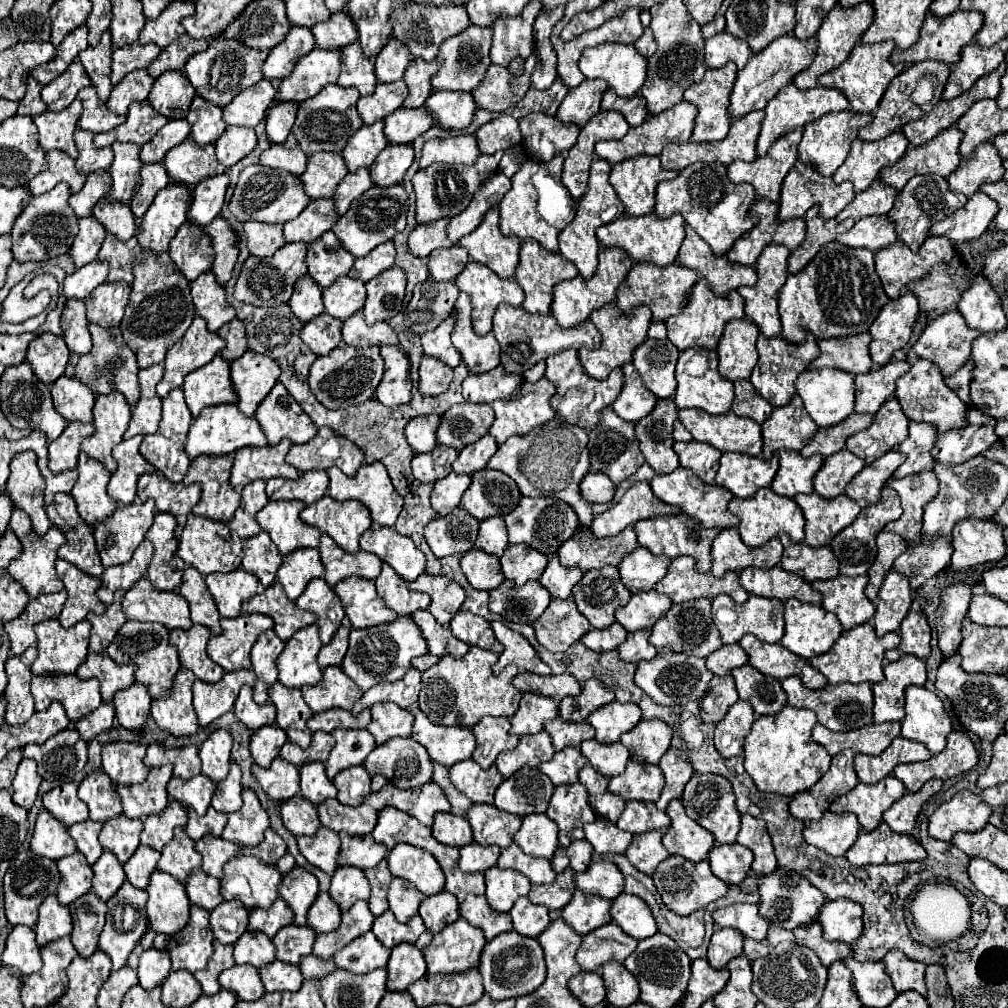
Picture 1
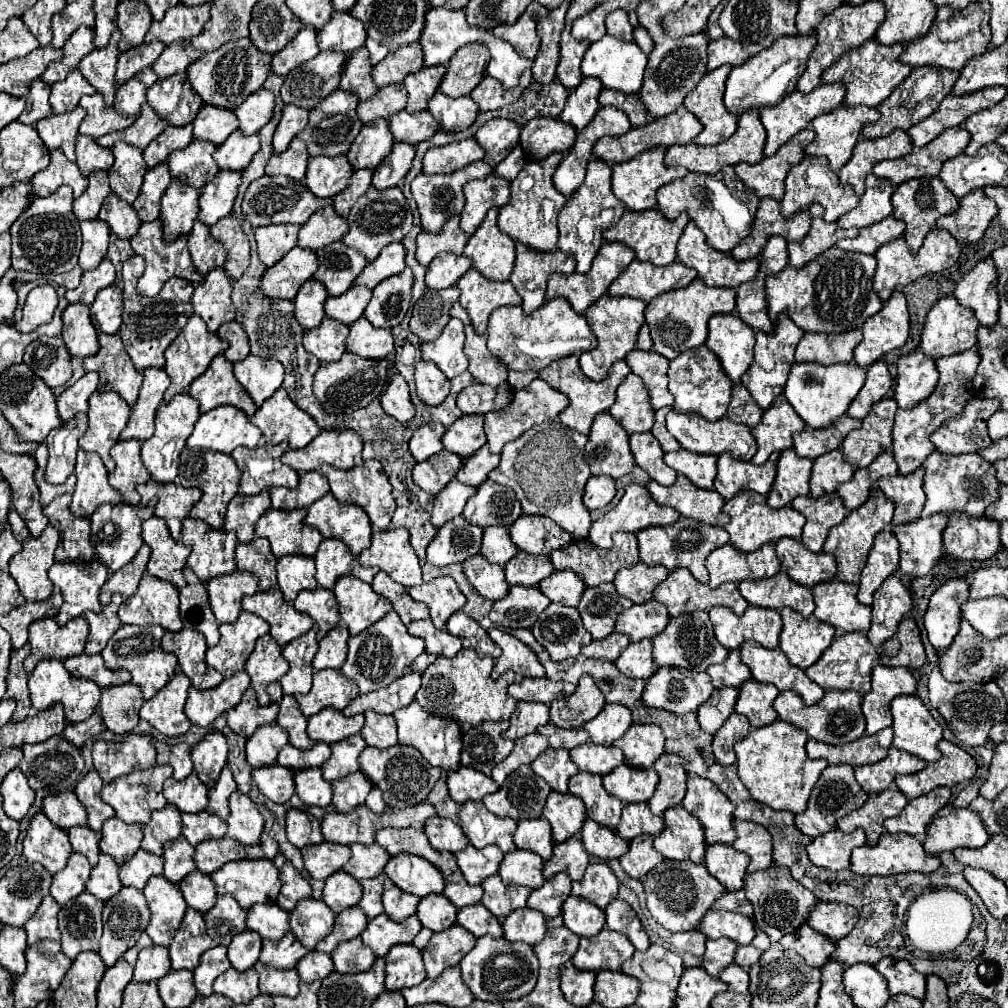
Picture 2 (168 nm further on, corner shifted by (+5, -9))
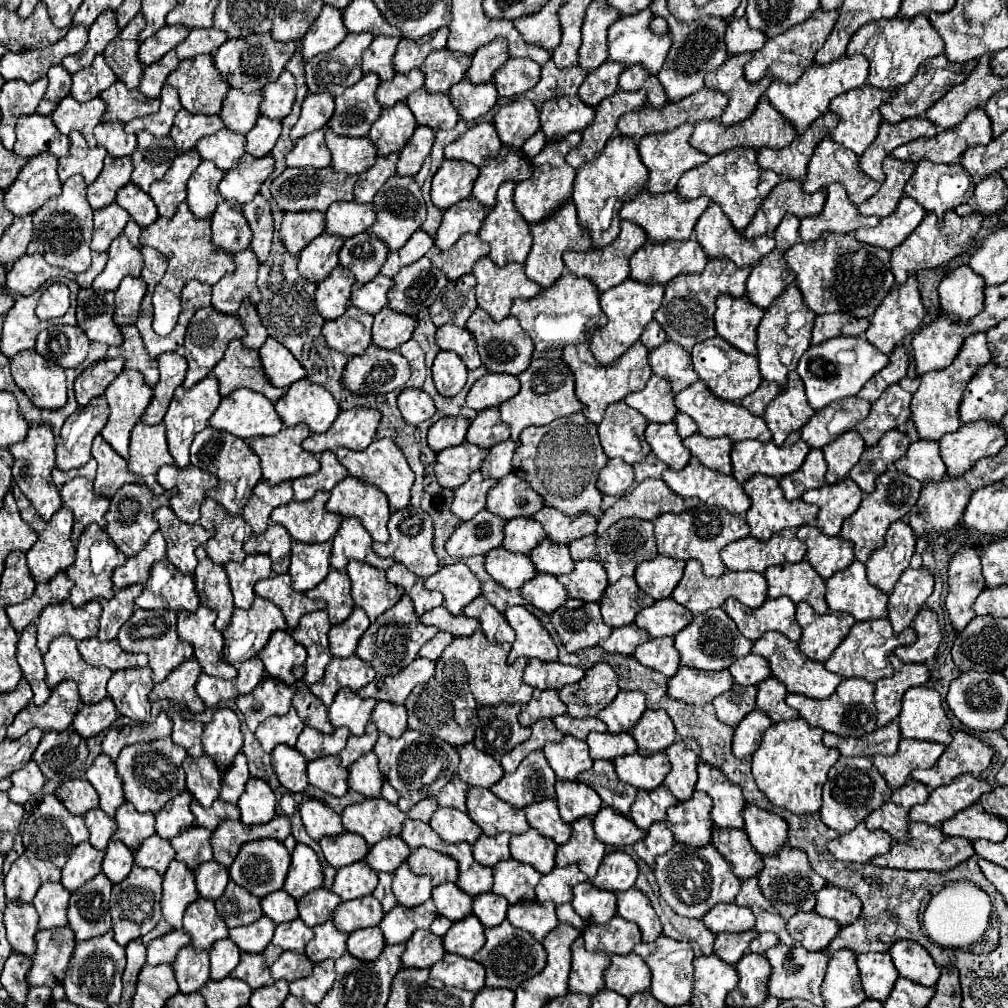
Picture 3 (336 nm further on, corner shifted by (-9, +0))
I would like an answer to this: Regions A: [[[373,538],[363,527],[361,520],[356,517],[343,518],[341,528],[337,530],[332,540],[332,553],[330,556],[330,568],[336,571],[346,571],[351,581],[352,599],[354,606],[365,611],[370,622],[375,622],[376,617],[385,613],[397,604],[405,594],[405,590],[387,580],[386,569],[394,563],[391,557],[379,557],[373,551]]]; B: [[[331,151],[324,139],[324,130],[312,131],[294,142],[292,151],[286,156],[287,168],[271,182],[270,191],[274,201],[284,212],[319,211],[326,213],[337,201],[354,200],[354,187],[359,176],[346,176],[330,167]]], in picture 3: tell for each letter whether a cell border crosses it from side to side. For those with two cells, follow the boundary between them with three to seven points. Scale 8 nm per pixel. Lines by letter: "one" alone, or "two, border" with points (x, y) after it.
A: two, border (346, 570), (345, 566), (353, 559), (366, 562), (385, 571)
B: two, border (329, 166), (308, 166), (287, 168)

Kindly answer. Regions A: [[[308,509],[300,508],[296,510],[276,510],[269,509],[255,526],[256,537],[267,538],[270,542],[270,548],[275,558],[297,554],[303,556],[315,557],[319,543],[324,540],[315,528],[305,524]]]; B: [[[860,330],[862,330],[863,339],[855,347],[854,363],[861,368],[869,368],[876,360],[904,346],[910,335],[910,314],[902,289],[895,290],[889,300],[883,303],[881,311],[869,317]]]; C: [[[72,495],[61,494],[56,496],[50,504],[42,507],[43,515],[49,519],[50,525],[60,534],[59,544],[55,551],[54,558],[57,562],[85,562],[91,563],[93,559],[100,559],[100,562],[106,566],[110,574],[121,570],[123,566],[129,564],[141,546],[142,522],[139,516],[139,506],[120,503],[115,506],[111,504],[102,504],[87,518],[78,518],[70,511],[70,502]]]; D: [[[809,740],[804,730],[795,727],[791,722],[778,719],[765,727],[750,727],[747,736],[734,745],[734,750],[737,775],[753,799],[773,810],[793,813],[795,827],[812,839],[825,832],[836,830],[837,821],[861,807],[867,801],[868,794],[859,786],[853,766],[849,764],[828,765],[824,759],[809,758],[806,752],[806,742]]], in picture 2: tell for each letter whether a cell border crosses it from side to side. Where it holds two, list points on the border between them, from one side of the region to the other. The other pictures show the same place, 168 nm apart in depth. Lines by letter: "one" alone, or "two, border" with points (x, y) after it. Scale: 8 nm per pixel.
A: one
B: one
C: two, border (90, 519), (89, 538), (96, 558)
D: two, border (828, 765), (822, 770), (821, 775), (815, 782), (809, 794), (806, 808), (794, 815)

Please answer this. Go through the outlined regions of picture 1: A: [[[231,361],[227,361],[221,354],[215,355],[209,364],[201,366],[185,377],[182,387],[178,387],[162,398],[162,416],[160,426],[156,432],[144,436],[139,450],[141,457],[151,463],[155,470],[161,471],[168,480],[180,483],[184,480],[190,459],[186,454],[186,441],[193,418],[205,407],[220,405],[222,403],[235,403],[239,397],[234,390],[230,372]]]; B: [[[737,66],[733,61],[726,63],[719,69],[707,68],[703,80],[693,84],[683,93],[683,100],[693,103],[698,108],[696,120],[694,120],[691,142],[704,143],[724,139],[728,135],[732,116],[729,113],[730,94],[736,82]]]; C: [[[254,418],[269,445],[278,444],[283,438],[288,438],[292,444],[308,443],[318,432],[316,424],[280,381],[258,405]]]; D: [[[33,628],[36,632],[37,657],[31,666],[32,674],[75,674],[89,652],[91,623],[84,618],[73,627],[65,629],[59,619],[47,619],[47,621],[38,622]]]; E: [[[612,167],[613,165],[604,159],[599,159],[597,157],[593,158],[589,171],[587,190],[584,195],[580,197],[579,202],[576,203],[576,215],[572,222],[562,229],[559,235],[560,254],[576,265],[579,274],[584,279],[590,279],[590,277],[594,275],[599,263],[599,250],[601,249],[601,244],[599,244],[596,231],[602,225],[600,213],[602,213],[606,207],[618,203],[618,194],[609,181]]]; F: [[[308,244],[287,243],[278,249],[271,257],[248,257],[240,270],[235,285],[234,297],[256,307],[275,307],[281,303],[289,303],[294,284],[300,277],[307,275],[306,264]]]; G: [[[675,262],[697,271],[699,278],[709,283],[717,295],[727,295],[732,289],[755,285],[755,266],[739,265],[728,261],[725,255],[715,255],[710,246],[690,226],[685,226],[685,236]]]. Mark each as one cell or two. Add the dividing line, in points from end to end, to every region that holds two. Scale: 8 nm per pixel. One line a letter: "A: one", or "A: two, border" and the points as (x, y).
A: two, border (181, 387), (185, 404), (193, 417)
B: one
C: one
D: one
E: one
F: one
G: one

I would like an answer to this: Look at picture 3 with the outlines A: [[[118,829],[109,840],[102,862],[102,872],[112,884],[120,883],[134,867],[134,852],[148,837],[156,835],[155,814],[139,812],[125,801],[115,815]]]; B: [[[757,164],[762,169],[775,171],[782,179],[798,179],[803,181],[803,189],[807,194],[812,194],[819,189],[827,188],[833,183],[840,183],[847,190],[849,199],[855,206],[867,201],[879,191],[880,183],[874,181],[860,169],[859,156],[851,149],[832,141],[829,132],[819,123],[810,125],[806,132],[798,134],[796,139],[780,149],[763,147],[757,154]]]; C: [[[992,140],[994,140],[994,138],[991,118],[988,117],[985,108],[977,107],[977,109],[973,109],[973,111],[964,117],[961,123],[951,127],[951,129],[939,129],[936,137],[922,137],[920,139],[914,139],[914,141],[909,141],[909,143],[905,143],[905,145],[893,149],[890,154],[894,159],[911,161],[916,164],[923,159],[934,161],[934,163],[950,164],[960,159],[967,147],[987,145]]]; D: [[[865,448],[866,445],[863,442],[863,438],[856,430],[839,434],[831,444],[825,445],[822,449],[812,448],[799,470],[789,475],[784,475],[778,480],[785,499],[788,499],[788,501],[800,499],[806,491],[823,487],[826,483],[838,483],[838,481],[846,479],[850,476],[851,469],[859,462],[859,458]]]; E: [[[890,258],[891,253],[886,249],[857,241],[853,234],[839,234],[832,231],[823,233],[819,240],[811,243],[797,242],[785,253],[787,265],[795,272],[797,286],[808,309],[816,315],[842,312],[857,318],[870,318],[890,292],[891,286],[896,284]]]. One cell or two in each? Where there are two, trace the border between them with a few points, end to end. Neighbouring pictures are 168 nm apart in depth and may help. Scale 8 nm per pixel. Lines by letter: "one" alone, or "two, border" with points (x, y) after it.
A: two, border (112, 840), (120, 840), (133, 852)
B: two, border (828, 135), (814, 147), (808, 160), (803, 180)
C: one
D: two, border (822, 449), (824, 461), (827, 465), (825, 472), (826, 482)
E: one

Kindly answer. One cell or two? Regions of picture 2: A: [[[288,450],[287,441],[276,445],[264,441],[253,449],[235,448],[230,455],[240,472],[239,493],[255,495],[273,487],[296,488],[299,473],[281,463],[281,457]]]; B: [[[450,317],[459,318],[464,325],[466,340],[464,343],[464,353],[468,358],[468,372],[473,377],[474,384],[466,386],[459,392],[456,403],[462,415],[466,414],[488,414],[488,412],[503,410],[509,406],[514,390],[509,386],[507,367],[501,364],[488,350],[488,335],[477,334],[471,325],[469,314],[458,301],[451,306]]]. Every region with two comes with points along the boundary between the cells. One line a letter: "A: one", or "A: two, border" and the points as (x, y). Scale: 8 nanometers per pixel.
A: one
B: two, border (505, 382), (503, 381), (496, 385), (480, 382), (474, 383)

